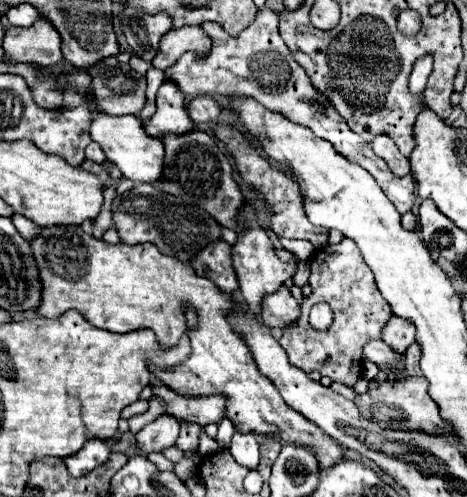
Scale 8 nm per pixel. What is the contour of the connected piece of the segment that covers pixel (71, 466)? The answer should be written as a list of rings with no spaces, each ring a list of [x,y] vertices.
[[[88,440],[84,448],[72,456],[68,456],[64,462],[68,466],[68,472],[72,476],[84,476],[92,472],[96,466],[104,464],[110,456],[110,446],[104,440]]]

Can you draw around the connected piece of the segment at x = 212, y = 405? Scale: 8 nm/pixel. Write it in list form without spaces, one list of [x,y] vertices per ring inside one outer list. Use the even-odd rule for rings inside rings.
[[[158,380],[150,382],[152,396],[164,402],[164,414],[176,416],[180,422],[194,422],[206,426],[210,422],[220,422],[224,418],[224,396],[204,396],[204,398],[180,398],[174,390]]]

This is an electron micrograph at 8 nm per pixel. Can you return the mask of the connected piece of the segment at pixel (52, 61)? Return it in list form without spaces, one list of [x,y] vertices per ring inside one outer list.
[[[38,18],[30,28],[6,28],[4,56],[8,56],[6,62],[12,64],[28,62],[34,66],[54,68],[64,60],[60,42],[60,34],[52,28],[52,24],[44,18]]]

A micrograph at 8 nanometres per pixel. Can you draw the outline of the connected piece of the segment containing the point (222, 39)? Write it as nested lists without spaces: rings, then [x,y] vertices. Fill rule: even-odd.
[[[260,8],[254,22],[238,36],[228,36],[220,24],[204,22],[202,28],[212,38],[212,50],[206,58],[196,58],[194,54],[184,54],[178,62],[164,71],[164,80],[171,80],[190,98],[198,94],[206,96],[250,96],[264,104],[268,110],[280,112],[290,118],[294,124],[302,124],[310,128],[318,138],[332,142],[336,152],[340,152],[346,160],[362,166],[372,174],[384,194],[392,200],[398,212],[408,212],[414,206],[414,182],[410,176],[396,178],[388,172],[388,166],[382,158],[378,158],[372,148],[348,128],[344,118],[332,110],[328,100],[314,90],[304,68],[292,58],[292,52],[286,48],[284,40],[278,34],[278,16],[270,8]]]

